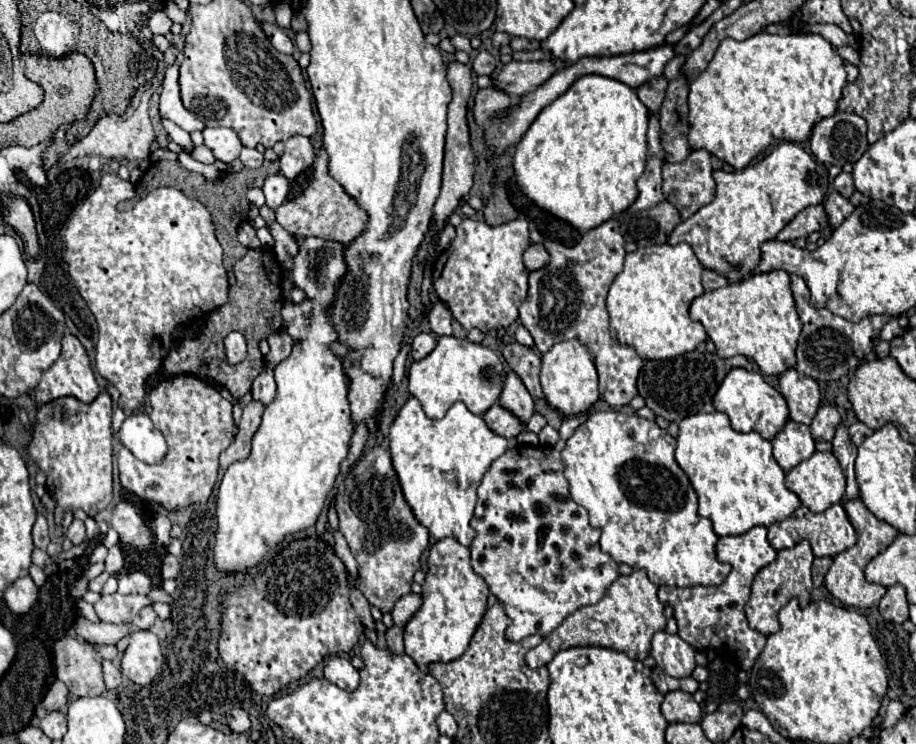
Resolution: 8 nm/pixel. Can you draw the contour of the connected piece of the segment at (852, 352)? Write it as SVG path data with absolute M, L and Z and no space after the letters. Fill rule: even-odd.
M791 274L791 290L797 304L799 318L803 322L799 346L797 346L797 370L813 380L839 380L841 376L855 372L861 362L865 360L867 350L873 352L873 342L879 338L879 332L883 324L889 320L889 316L867 316L861 322L853 324L841 316L835 316L829 310L819 310L809 304L809 288L805 280L797 274Z

